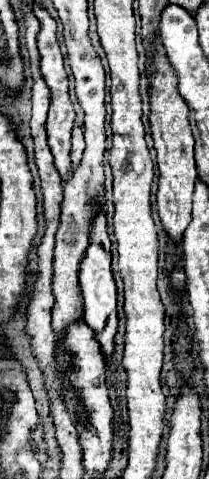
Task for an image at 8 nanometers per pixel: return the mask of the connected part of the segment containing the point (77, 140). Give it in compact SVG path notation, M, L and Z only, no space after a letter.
M80 126L76 130L78 130L78 134L72 134L72 162L74 162L74 168L78 166L78 162L82 158L82 152L84 152L84 130Z

